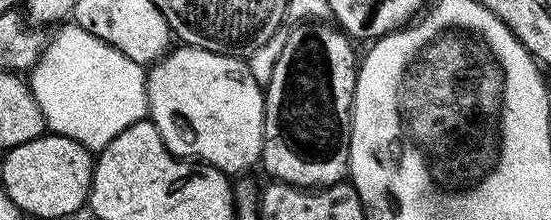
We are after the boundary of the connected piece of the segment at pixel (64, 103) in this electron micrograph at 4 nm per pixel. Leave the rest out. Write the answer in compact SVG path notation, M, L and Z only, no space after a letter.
M77 24L66 25L61 27L63 30L55 38L51 37L47 41L38 63L29 71L29 88L35 96L40 112L43 113L47 127L53 133L68 136L87 146L91 152L101 152L114 137L124 132L124 128L147 117L146 74L143 67L128 60L128 56L124 56L104 40L92 36Z

